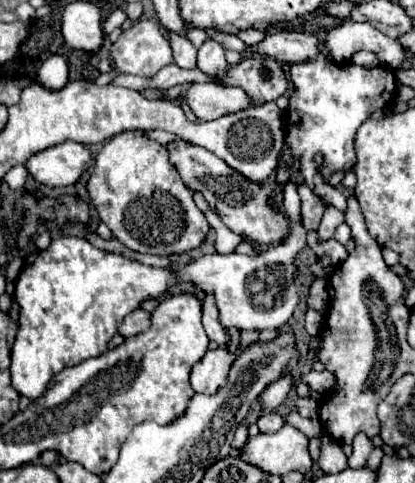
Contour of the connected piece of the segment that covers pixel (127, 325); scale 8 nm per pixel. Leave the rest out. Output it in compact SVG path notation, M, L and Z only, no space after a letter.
M133 311L121 323L117 323L117 331L123 337L133 335L133 333L141 333L147 327L149 327L149 313L147 311Z

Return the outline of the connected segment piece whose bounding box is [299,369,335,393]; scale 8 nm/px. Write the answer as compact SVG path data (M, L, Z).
M327 369L323 373L317 373L317 371L311 371L307 375L303 375L299 381L307 381L315 391L319 393L327 393L331 385L335 385L335 375L331 375Z

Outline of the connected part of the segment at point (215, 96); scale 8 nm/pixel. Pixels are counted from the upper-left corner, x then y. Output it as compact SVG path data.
M193 83L187 91L187 105L201 121L213 121L229 113L253 107L251 97L241 87L217 83Z

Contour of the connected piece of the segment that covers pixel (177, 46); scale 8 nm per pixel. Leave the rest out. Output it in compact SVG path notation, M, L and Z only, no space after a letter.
M169 33L169 41L173 49L173 61L183 69L193 69L197 65L197 49L185 37L179 37L175 33Z

